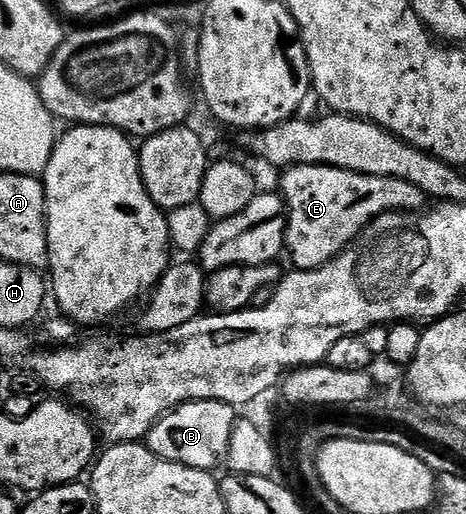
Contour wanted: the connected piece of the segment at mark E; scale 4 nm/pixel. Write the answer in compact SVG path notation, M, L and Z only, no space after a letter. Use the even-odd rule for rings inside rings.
M289 166L282 174L281 197L287 209L285 250L288 255L291 253L290 265L297 270L315 270L318 266L332 262L378 214L389 214L393 210L414 212L425 202L424 195L420 194L416 186L396 178L358 174L332 166Z

